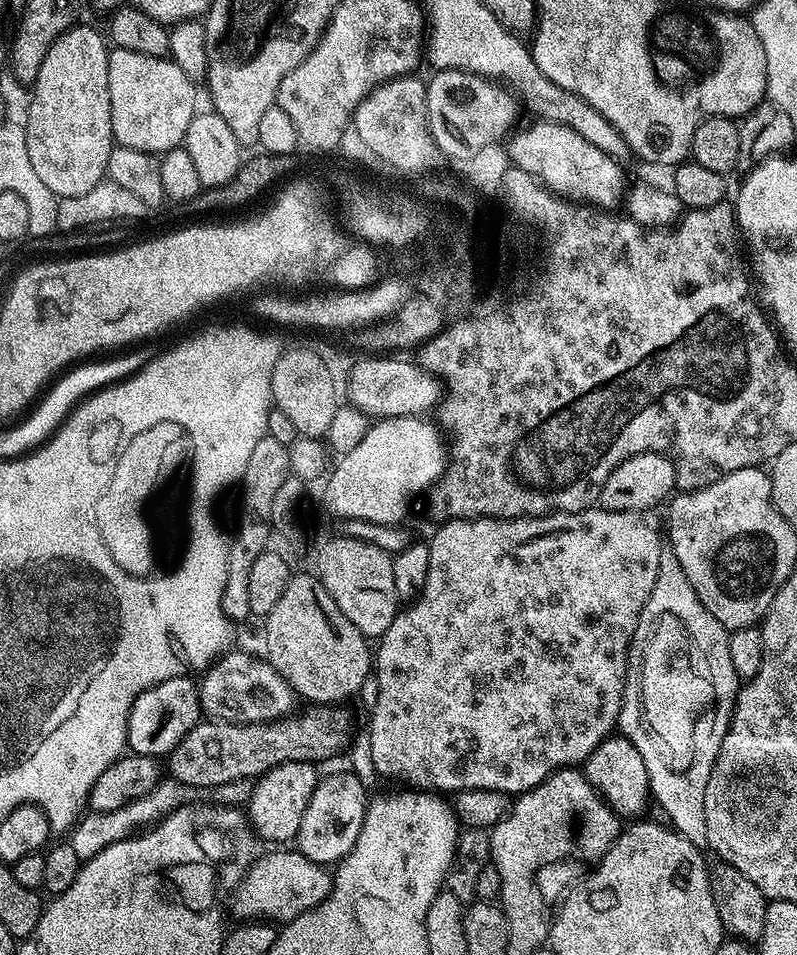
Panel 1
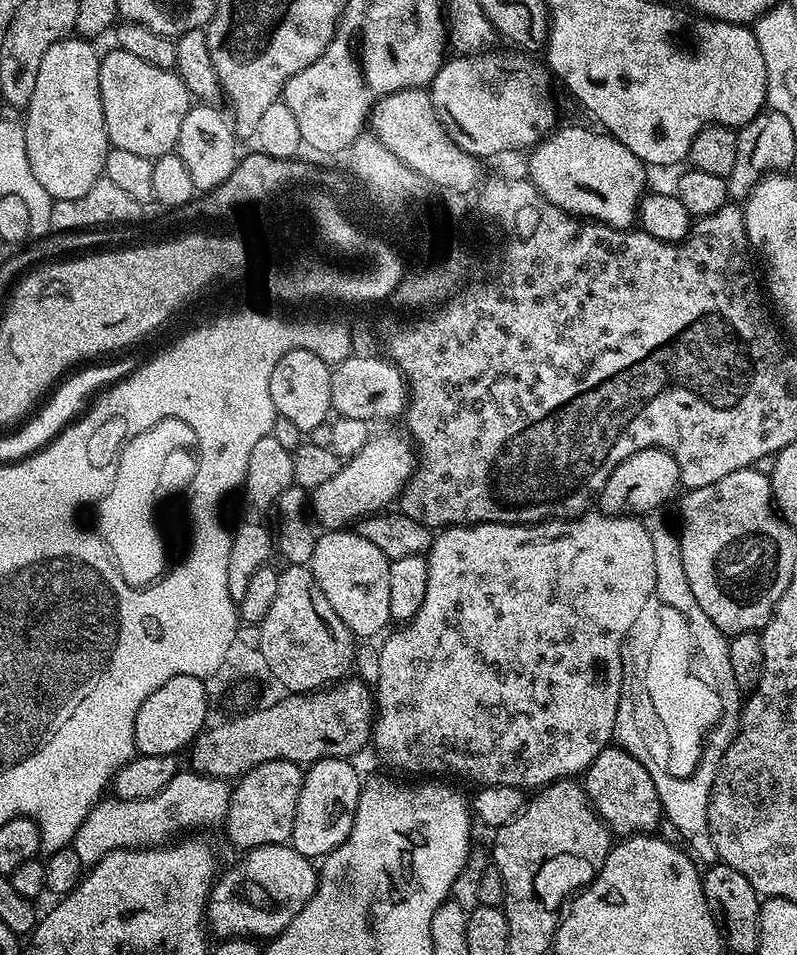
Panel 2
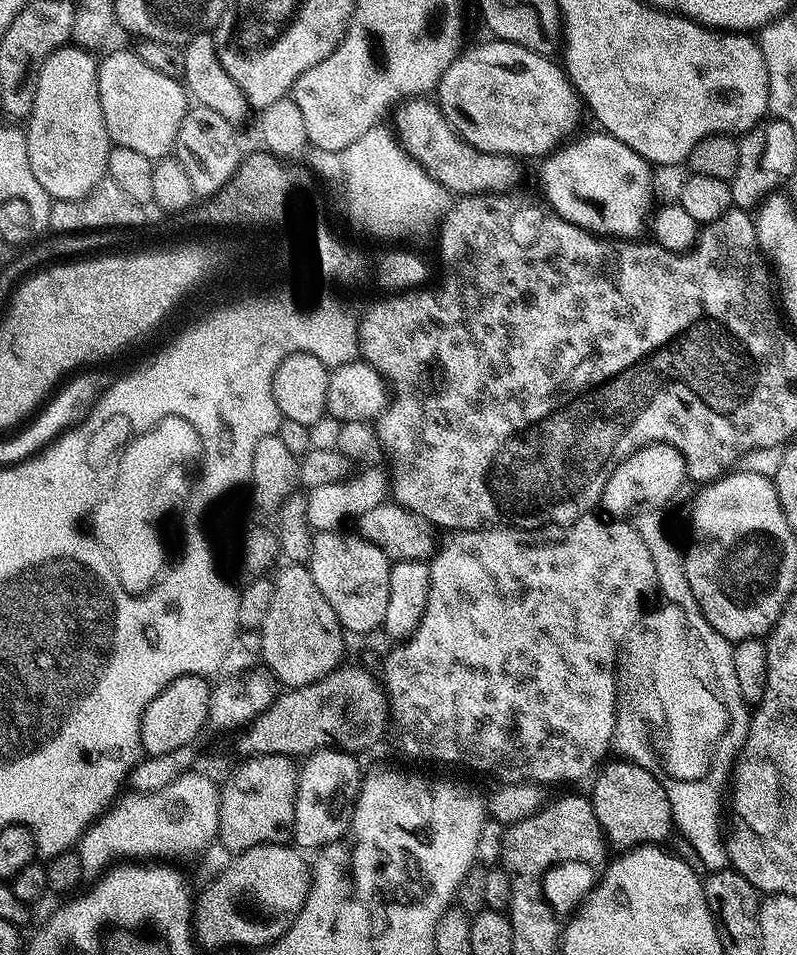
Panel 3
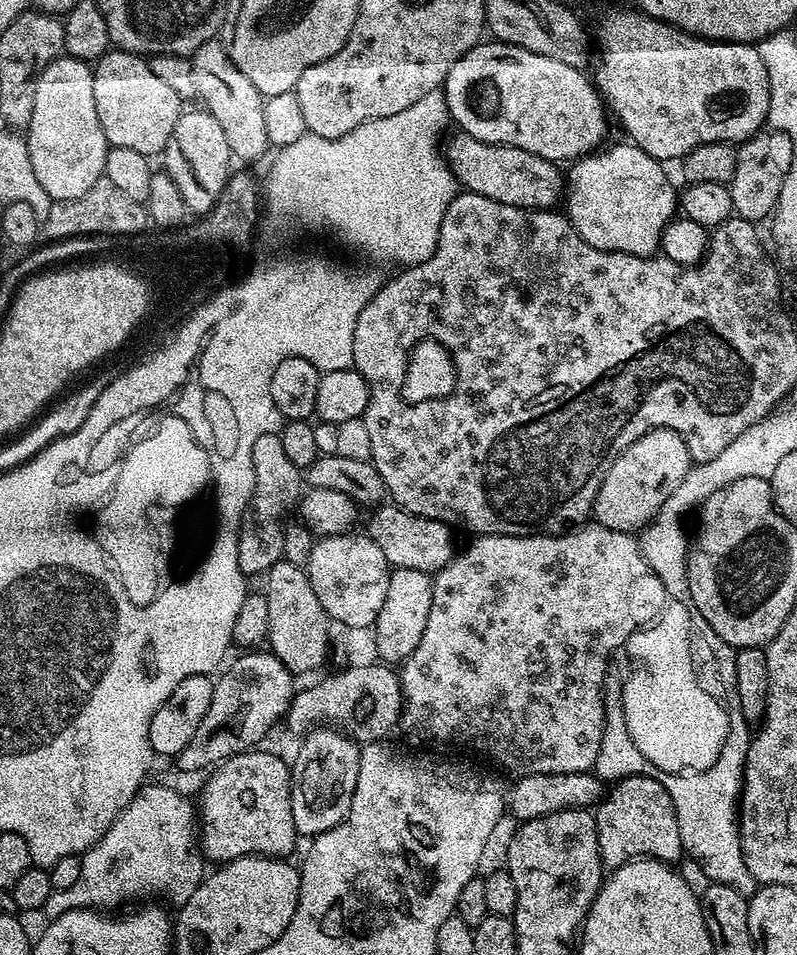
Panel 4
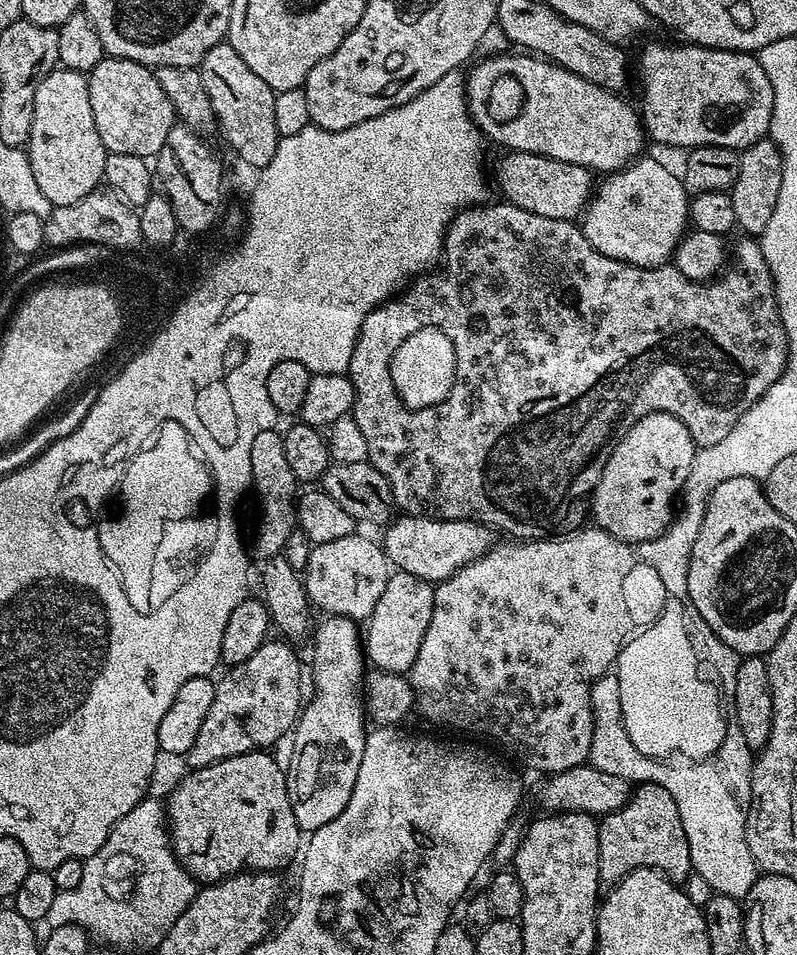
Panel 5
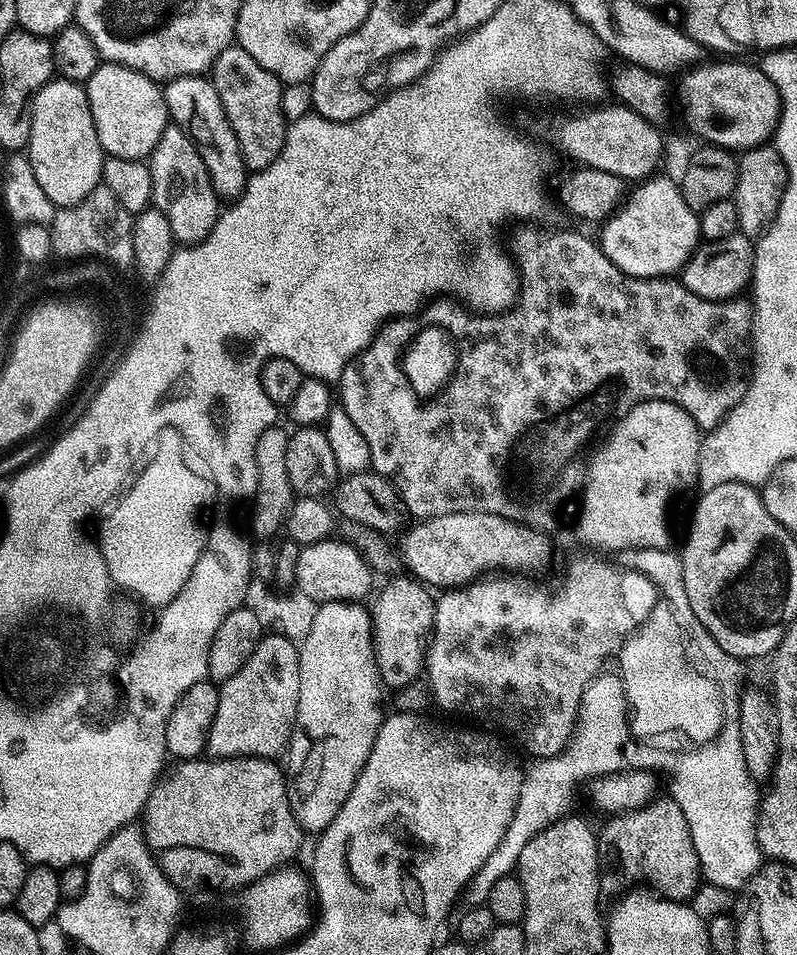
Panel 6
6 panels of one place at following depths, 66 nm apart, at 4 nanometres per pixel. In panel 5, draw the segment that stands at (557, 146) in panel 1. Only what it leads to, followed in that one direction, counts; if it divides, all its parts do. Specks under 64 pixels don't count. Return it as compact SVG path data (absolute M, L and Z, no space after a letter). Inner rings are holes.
M637 158L626 168L603 177L595 189L594 195L582 213L584 236L602 254L620 260L624 264L633 264L639 268L659 268L673 259L680 239L689 231L688 206L690 197L684 189L683 179L676 176L660 160Z

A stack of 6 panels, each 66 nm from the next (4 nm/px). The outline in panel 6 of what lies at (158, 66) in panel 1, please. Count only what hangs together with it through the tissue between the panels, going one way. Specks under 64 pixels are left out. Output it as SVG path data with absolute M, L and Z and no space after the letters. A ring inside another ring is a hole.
M102 62L94 74L86 81L86 91L90 102L90 114L94 118L94 126L98 134L98 142L108 156L130 158L147 161L152 155L154 146L158 146L158 138L170 127L168 107L164 101L161 85L146 74L128 68L125 64L109 64Z

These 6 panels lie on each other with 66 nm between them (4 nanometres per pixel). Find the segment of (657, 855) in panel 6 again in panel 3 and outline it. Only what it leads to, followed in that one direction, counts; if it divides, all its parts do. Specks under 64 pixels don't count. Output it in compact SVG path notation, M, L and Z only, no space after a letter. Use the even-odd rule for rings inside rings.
M623 758L613 761L613 764L605 763L599 775L591 781L590 799L594 818L598 818L605 841L611 847L613 844L616 850L639 848L641 844L663 845L674 832L670 798L666 798L666 790L648 768L631 764Z

